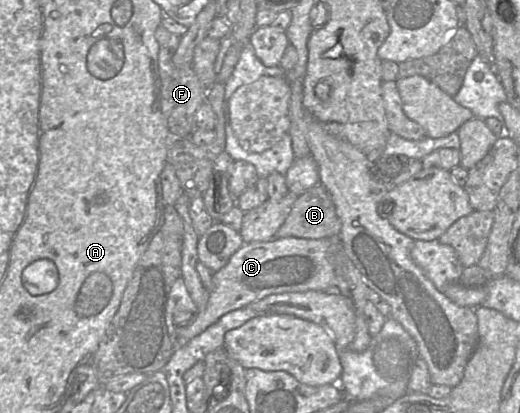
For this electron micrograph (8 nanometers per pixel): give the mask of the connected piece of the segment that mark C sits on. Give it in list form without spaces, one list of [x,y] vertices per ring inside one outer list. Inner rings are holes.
[[[297,237],[274,238],[267,242],[244,243],[220,270],[214,272],[206,307],[174,333],[176,347],[188,343],[226,313],[248,306],[272,294],[335,290],[333,254],[336,240]]]

